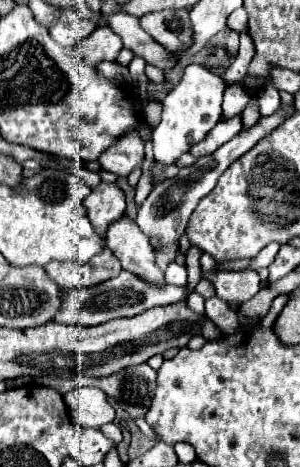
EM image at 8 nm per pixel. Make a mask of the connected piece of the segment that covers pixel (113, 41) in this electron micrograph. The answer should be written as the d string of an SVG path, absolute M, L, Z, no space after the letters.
M102 26L96 28L78 48L74 48L74 54L78 54L88 66L96 68L104 60L114 62L120 50L122 50L120 36L110 26Z

